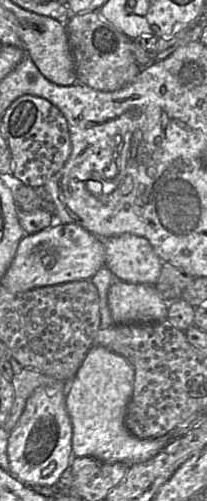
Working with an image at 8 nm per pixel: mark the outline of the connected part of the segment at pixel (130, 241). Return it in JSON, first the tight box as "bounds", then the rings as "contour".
{"bounds":[102,234,163,285],"contour":[[[122,234],[102,239],[105,246],[105,266],[116,279],[155,285],[163,261],[150,242],[134,234]]]}

